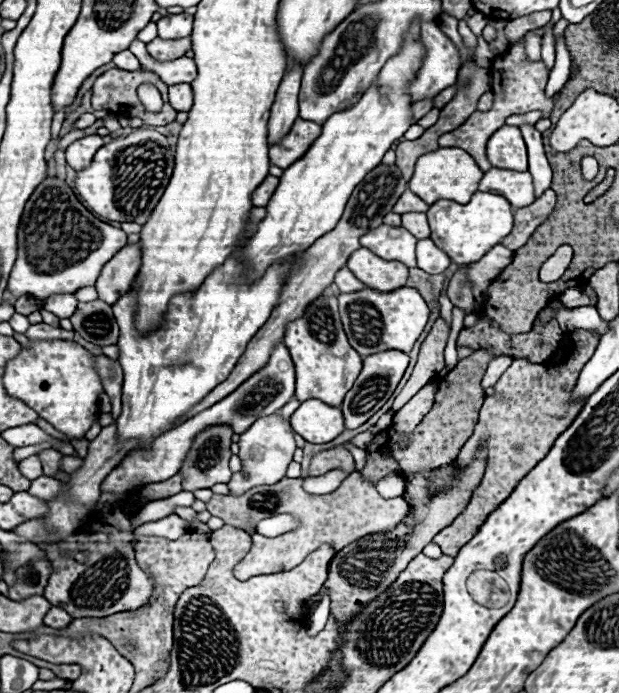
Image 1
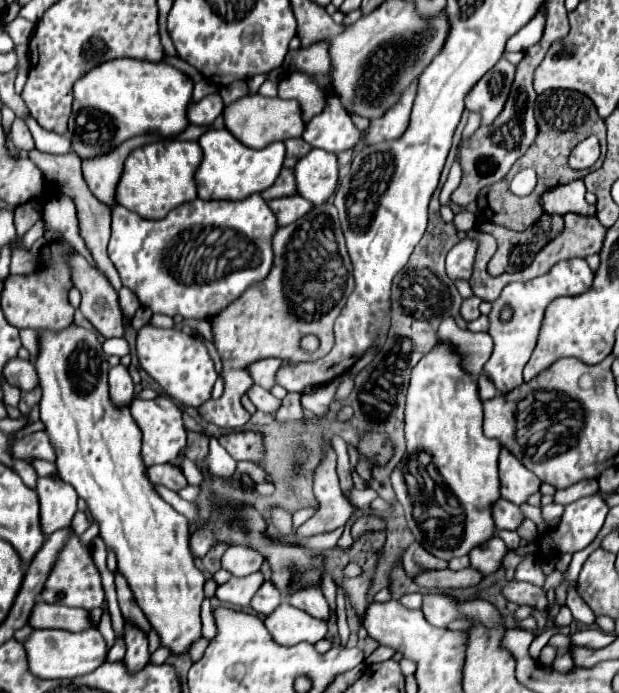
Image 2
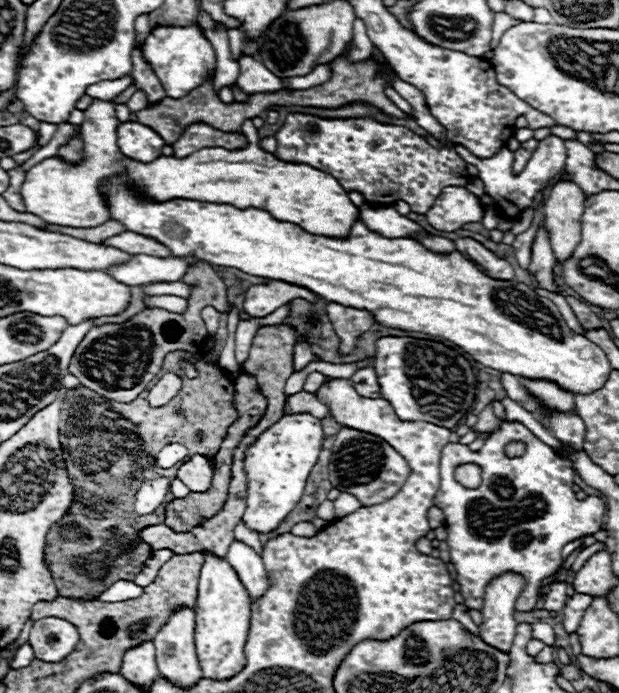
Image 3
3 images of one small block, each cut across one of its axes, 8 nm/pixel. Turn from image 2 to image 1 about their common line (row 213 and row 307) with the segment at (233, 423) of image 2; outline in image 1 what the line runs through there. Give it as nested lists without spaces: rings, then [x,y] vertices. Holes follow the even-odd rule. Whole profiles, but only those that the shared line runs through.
[[[320,296],[314,300],[306,314],[286,328],[284,344],[290,350],[290,356],[296,366],[296,398],[300,402],[318,398],[330,406],[340,406],[344,402],[346,392],[354,384],[356,376],[362,368],[362,358],[348,344],[348,338],[342,330],[342,322],[338,316],[338,302],[330,296]]]

